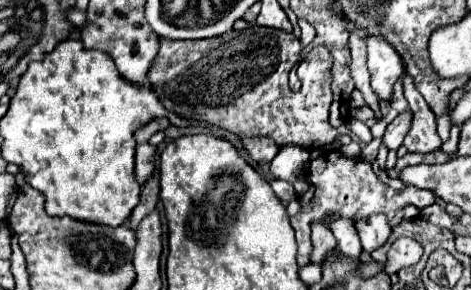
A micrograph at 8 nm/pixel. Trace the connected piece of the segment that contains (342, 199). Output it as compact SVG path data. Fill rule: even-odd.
M326 151L316 161L310 161L308 183L310 183L308 193L300 197L302 209L296 217L290 219L290 223L296 231L298 265L300 267L310 263L310 255L312 255L310 229L312 229L312 223L332 225L336 219L350 219L352 223L356 223L356 221L366 219L374 213L382 213L382 215L386 215L390 225L396 225L402 221L402 207L416 205L422 209L422 207L434 203L432 191L418 191L414 185L404 185L402 191L396 191L390 185L384 185L376 177L376 173L372 171L372 163L368 163L364 159L348 159L340 151Z

